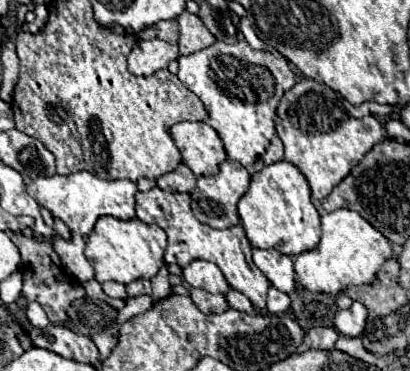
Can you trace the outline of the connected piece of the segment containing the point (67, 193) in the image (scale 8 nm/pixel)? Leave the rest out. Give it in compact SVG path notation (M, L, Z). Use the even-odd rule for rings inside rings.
M75 172L69 176L55 174L53 178L37 178L27 186L27 194L41 206L47 208L53 216L61 218L69 230L81 234L83 238L89 236L95 222L101 216L113 216L119 220L133 220L135 218L135 194L137 184L129 180L101 180L91 172Z

